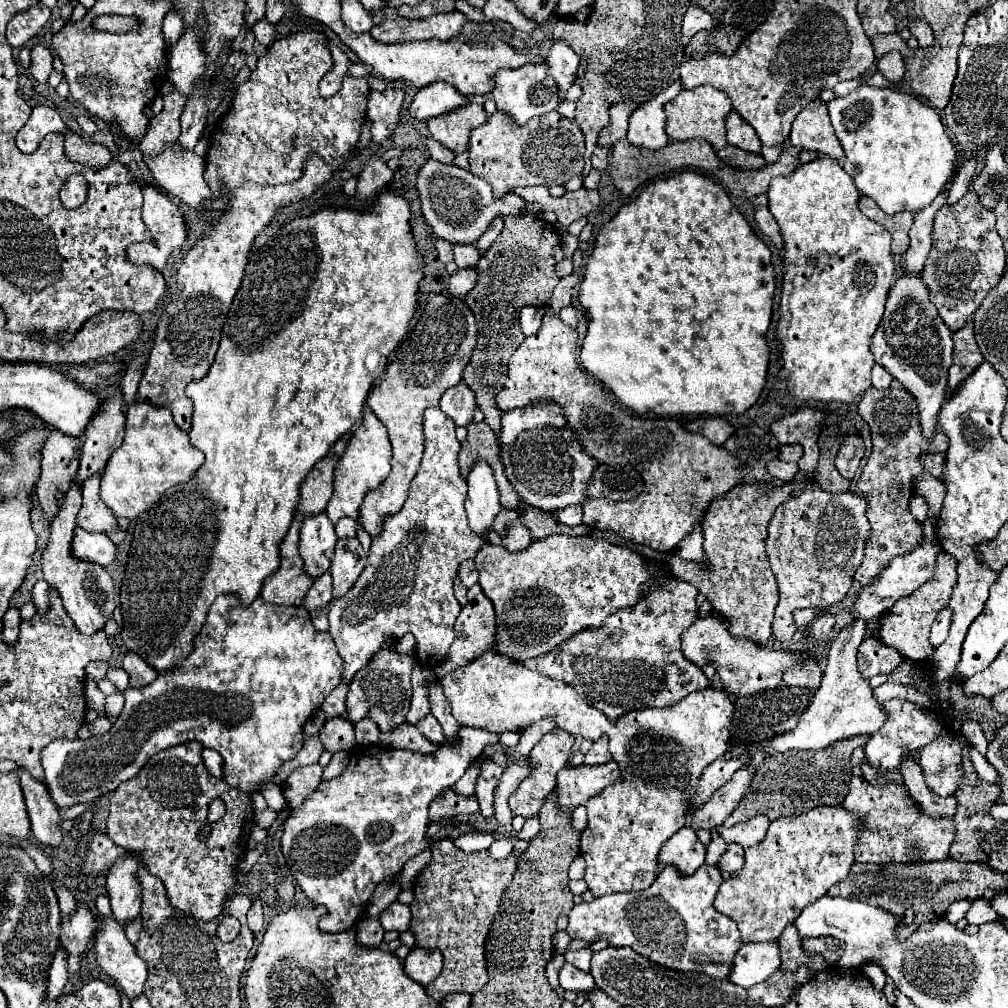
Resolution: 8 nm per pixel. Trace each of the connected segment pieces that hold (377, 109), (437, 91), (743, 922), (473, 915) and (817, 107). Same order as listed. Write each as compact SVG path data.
M387 86L385 92L371 92L367 102L369 118L373 120L371 126L371 142L387 140L395 126L401 120L401 106L403 106L405 92Z
M433 82L419 90L419 94L413 98L413 102L409 106L409 112L411 112L411 116L415 116L419 120L427 120L433 116L449 114L457 108L467 106L469 102L471 102L471 96L469 98L463 96L451 84Z
M817 806L801 816L773 820L767 838L743 852L745 866L739 872L733 872L731 878L723 880L723 884L719 886L715 908L737 922L743 942L777 940L783 928L791 924L807 904L819 900L829 892L833 884L847 878L853 864L853 846L857 844L861 828L865 828L865 824L855 816L849 816L843 806Z
M447 836L433 840L431 854L431 866L417 876L413 886L415 900L411 904L413 918L409 928L417 940L415 946L443 954L441 976L433 980L433 984L427 984L425 990L435 1000L451 992L473 994L487 984L485 938L521 854L511 854L505 860L493 860L487 852L465 854L457 850Z
M813 98L793 120L789 144L805 150L815 150L831 158L841 160L843 148L833 132L827 104L821 98Z

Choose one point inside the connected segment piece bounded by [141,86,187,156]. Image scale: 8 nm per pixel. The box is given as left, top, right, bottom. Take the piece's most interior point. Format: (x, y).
(164, 128)

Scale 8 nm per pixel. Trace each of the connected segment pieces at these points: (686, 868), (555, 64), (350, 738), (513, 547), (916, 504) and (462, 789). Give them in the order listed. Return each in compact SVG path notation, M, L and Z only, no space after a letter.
M685 826L677 836L665 842L661 848L661 856L657 858L659 866L675 866L679 874L693 874L705 862L705 846L699 842L697 834Z
M555 38L553 46L545 58L549 62L549 76L553 76L559 84L561 92L561 102L565 100L565 92L571 88L577 66L579 66L579 56L571 50L569 42L563 38Z
M341 716L327 718L323 728L319 730L319 740L329 752L339 750L351 750L355 746L355 732L353 724L349 720L343 720Z
M515 520L513 524L505 526L505 536L501 536L501 538L503 538L503 546L509 552L521 552L521 550L529 548L529 544L533 542L529 528L523 528L521 520Z
M915 494L915 496L911 498L911 514L913 514L919 522L925 522L925 518L927 518L927 502L925 502L923 496Z
M479 756L477 760L473 760L473 764L465 770L465 774L461 776L461 780L453 786L453 790L457 794L463 794L463 796L471 796L475 792L475 782L477 782L477 776L481 774L481 760L485 760L487 756Z

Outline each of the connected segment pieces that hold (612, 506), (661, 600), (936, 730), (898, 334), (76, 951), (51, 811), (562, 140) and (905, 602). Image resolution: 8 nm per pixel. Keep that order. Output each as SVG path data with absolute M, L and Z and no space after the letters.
M545 314L541 328L523 340L523 344L515 350L515 354L509 360L509 376L503 384L503 390L495 398L497 408L501 412L509 412L515 408L525 408L535 402L553 402L559 404L569 426L577 434L577 442L583 446L583 450L593 456L601 464L629 464L637 472L641 472L645 488L643 494L639 494L633 500L621 500L621 502L609 502L609 500L585 500L585 514L583 524L595 530L609 530L617 536L645 544L657 552L673 552L677 544L693 532L697 524L703 522L703 512L709 508L709 504L721 496L725 496L733 486L745 482L747 466L741 464L735 456L731 456L723 446L715 446L709 438L701 434L687 432L677 420L673 418L645 418L645 416L631 416L627 414L621 404L615 404L615 396L599 386L599 380L593 378L579 362L577 352L577 330L563 324L559 314Z
M659 576L659 586L651 584L645 590L645 596L635 606L617 610L603 622L603 626L583 630L575 634L571 640L557 646L553 652L533 658L533 670L573 686L581 696L585 696L585 700L589 700L589 704L597 706L607 716L607 720L617 720L619 716L641 708L673 706L687 694L701 692L711 686L701 668L685 660L679 644L681 634L697 620L699 614L699 606L695 602L697 594L699 590L689 582L683 582L673 576Z
M901 698L889 700L889 702L885 702L885 710L889 712L887 722L869 738L869 742L865 746L867 762L871 764L871 768L877 770L877 774L899 770L901 768L901 760L911 758L911 754L915 750L921 750L925 744L929 744L937 736L947 734L945 724L937 722L937 716L933 712L921 710L921 708L913 706L907 700L901 700Z
M913 274L897 278L895 288L889 292L883 320L873 336L871 352L875 362L917 398L923 434L933 438L935 424L939 420L939 408L945 400L947 370L953 362L953 338L951 330L939 318L937 308L929 302L929 290L925 288L921 276Z
M77 906L75 916L61 920L61 944L65 946L69 958L69 980L79 980L79 958L85 950L87 942L91 940L93 932L99 932L99 920L87 910L87 906Z
M19 768L19 780L21 780L21 790L25 792L25 804L29 812L29 822L33 824L33 830L31 830L33 836L43 844L59 846L63 836L61 818L45 784L37 782L23 768Z
M557 110L529 120L525 126L513 124L509 116L495 112L489 120L471 130L469 140L469 162L471 172L485 178L493 186L493 194L501 198L519 186L553 186L565 184L583 170L585 140L577 124L567 120Z
M939 552L933 576L921 588L917 588L917 592L897 600L897 604L893 604L893 608L889 608L889 612L881 616L881 626L879 626L881 642L887 646L895 646L897 650L905 652L905 656L911 660L927 660L933 654L933 648L929 644L931 624L937 618L937 612L947 606L955 582L957 582L955 558L949 556L947 552Z

